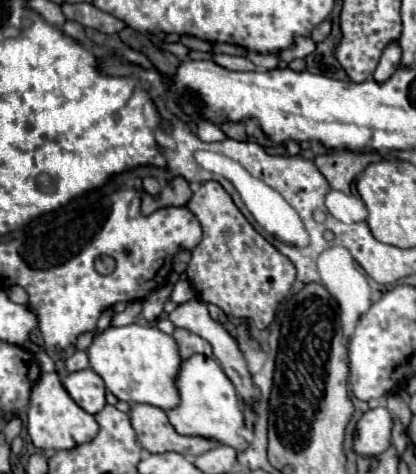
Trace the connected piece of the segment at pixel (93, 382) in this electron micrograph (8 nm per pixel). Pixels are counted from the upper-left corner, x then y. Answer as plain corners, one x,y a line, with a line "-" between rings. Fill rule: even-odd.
82,369
76,373
70,373
64,379
64,387
70,393
70,397
88,413
98,413
106,405
106,387
92,369

